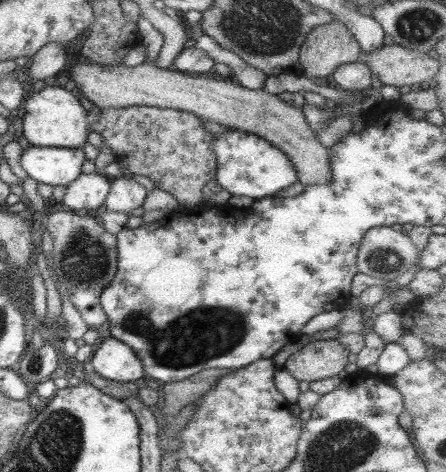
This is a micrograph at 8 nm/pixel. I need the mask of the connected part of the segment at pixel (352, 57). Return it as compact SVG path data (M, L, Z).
M341 22L316 26L300 48L299 62L306 77L327 77L345 63L359 61L362 49L352 32Z

